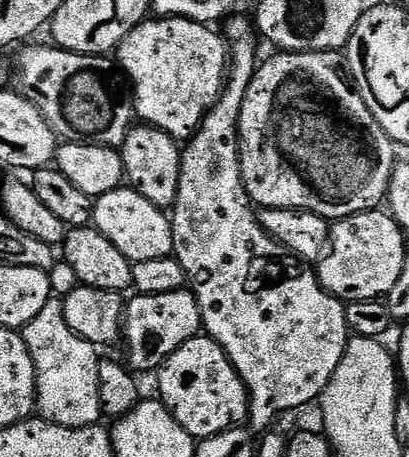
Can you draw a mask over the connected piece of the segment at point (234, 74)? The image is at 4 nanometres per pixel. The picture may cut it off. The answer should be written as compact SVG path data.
M232 16L227 19L228 34L226 33L226 45L230 51L230 65L226 71L226 81L224 91L220 93L220 99L209 108L207 116L202 120L202 124L196 129L195 134L187 139L180 155L180 179L178 180L178 196L175 206L170 210L170 221L172 223L172 254L182 264L187 285L193 294L196 295L196 303L200 309L200 321L207 337L213 338L226 352L226 356L234 364L238 376L244 382L248 390L248 412L250 415L250 426L253 431L264 432L279 414L284 414L287 410L296 410L299 406L304 406L307 402L315 403L320 395L324 393L326 384L334 376L338 364L344 355L344 349L350 337L345 303L333 294L327 294L320 287L320 279L316 277L316 271L309 263L300 259L296 254L291 254L282 244L275 242L267 232L260 226L259 217L254 216L254 203L248 197L242 172L240 171L240 113L242 112L242 100L250 88L250 80L256 75L258 57L256 58L256 42L258 34L254 29L254 22L251 17L240 18Z

